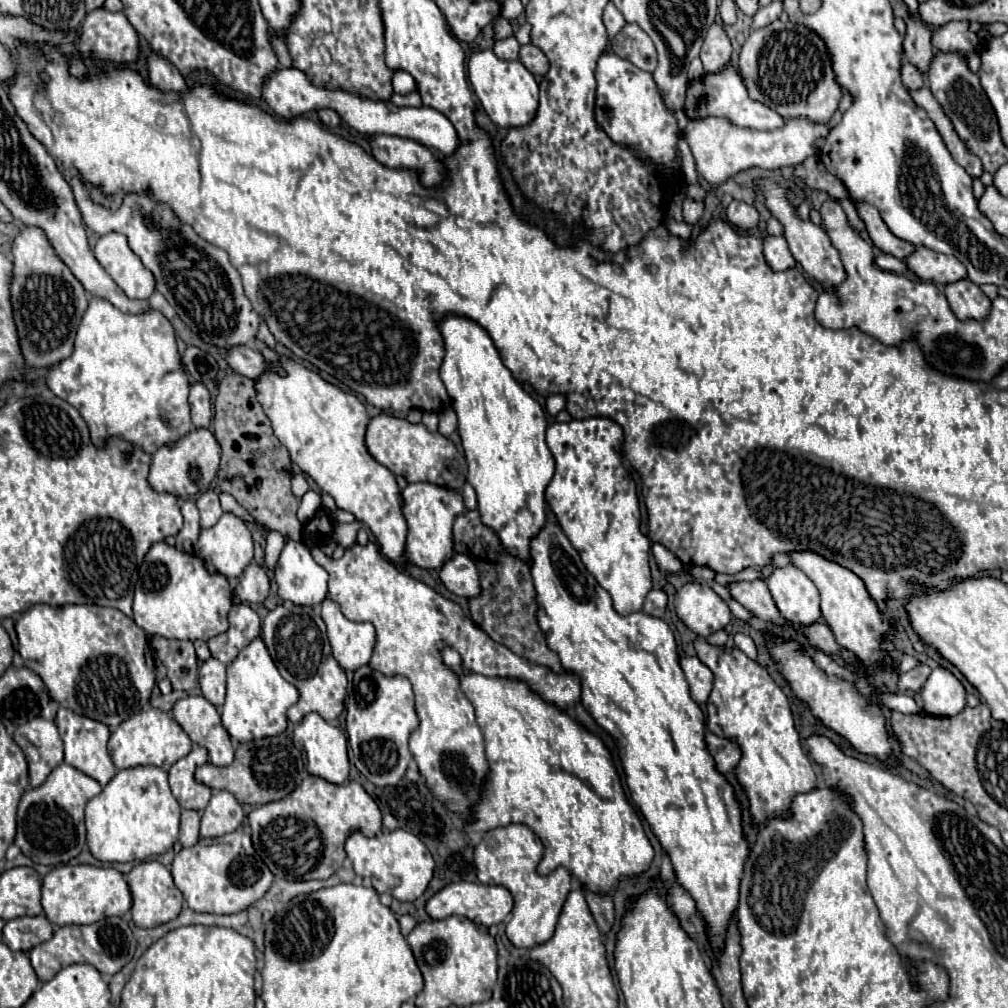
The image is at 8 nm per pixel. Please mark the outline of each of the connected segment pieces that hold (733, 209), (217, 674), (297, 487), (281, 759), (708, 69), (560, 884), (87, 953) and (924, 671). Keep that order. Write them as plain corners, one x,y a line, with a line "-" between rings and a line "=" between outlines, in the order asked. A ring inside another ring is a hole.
731,201
731,205
727,207
727,219
729,219
729,223
733,223
741,229
755,229
759,225
757,209
743,201
=
207,659
199,669
199,685
203,697
215,707
221,707
225,701
225,665
217,659
=
293,475
291,485
293,485
293,495
295,495
297,499
301,499
301,495
305,495
305,491
309,491
309,483
305,481
303,475
=
285,735
265,737
259,741
241,743
235,751
235,761
227,767
205,763
197,767
195,779
211,789
227,789
239,803
263,805
283,799
295,789
295,759
291,757
291,741
=
715,23
709,29
709,33
703,41
703,47
701,47
701,61
703,61
705,73
709,75
709,73
721,71
729,63
729,57
731,57
729,37
723,31
723,27
=
507,825
485,833
475,847
477,877
485,885
503,885
515,899
513,917
507,923
507,937
515,947
535,947
551,939
557,917
571,889
571,873
561,867
549,875
539,875
537,865
543,857
543,843
527,825
=
109,917
105,921
97,921
91,925
65,925
57,927
53,937
31,949
29,959
41,983
53,979
63,967
73,963
89,963
101,975
115,975
125,963
129,963
135,955
135,937
121,917
=
921,663
917,665
915,669
911,669
909,673
903,673
899,675
899,689
901,691
911,691
911,693
917,693
923,685
925,685
925,679
929,677
931,673
931,667

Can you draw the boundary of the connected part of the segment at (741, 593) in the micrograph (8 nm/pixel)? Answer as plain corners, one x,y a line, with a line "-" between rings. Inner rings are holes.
733,581
727,585
731,597
739,601
745,609
749,609
753,615
757,615
763,621
785,625
785,619
779,615
779,609
775,607
769,587
765,581

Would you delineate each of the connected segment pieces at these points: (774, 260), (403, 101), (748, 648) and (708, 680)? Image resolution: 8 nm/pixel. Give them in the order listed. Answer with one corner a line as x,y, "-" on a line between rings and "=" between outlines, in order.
767,235
765,237
765,261
769,263
769,267
773,267
773,271
789,271
789,267
795,267
797,261
793,259
785,237
773,237
=
417,91
407,93
407,95
397,95
397,93
393,93
391,101
393,101
395,105
405,105
405,107
421,107
421,97
419,97
419,93
417,93
=
737,633
737,635
735,635
735,645
737,645
749,659
757,659
757,647
755,647
755,643
753,643
751,637
747,637
747,635
743,635
743,633
=
681,657
679,665
691,687
691,697
697,703
705,703
713,689
713,673
697,657

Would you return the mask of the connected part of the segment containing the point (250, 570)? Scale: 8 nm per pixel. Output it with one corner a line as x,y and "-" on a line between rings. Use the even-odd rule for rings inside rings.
251,563
239,577
239,585
233,591
233,603
263,603
269,593
269,577
265,567

